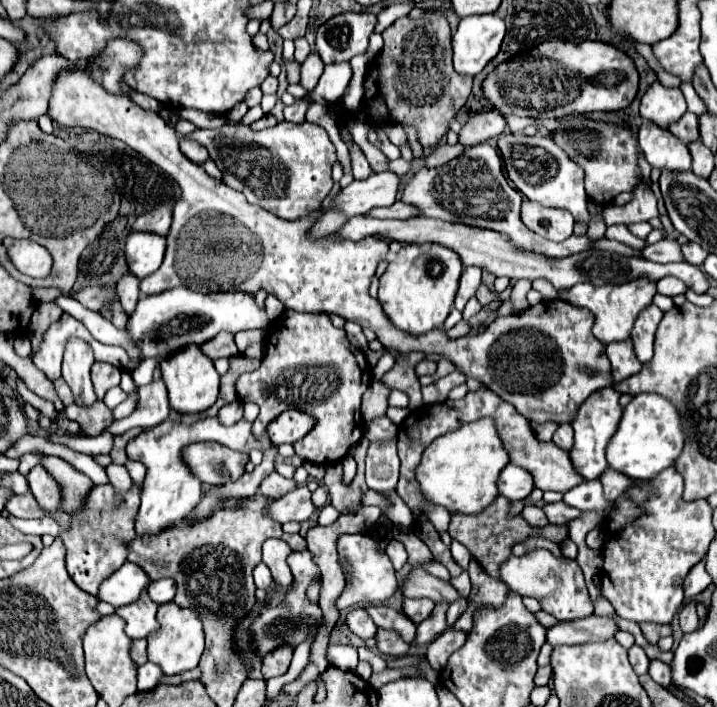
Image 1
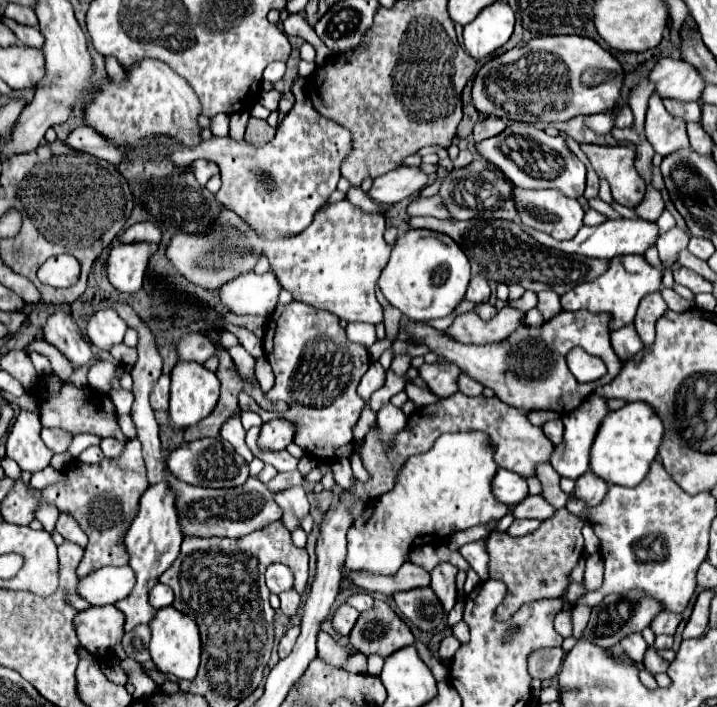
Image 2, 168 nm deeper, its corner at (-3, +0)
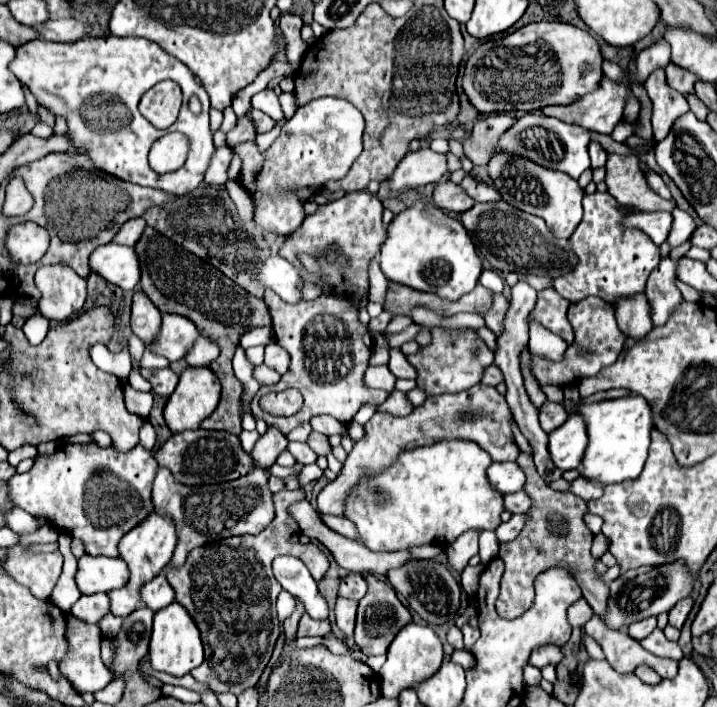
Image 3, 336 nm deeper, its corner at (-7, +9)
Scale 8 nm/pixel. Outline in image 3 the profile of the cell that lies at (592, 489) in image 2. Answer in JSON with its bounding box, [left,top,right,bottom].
[570,476,602,500]

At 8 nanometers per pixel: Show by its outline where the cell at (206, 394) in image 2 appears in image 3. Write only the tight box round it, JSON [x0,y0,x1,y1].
[164,366,220,434]

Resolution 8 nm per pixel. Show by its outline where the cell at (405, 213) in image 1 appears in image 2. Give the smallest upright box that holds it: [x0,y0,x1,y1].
[408,195,452,219]

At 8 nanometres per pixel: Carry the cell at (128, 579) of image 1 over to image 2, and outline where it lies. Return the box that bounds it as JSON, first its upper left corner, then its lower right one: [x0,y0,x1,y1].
[78,567,136,605]

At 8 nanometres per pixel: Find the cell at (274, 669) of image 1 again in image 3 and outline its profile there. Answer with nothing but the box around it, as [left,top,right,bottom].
[296,614,330,638]

